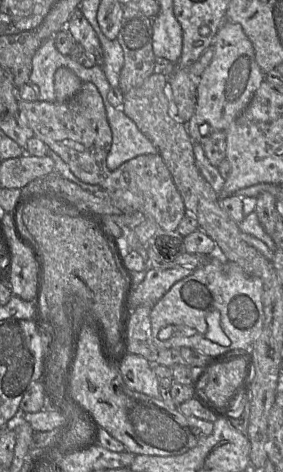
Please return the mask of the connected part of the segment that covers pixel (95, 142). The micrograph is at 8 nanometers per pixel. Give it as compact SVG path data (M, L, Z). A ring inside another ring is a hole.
M83 82L80 91L64 103L18 100L18 106L34 135L56 152L79 180L121 197L134 211L153 219L161 231L176 232L187 210L159 153L137 156L113 171L107 167L112 131L103 98L93 83Z

